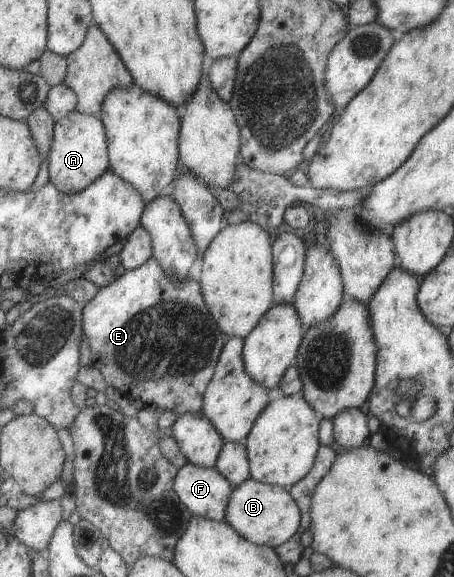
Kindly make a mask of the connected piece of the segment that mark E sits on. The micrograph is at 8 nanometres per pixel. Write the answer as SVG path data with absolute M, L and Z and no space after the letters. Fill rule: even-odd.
M151 256L144 264L132 270L125 270L115 281L109 285L101 286L95 297L92 297L82 309L82 332L87 338L90 346L90 364L99 370L100 376L103 377L105 383L111 386L123 396L126 396L130 401L140 399L144 407L155 405L157 408L172 411L176 416L185 412L199 412L203 403L203 392L206 384L211 379L214 373L214 367L218 360L220 351L223 349L227 336L217 327L215 320L211 317L208 307L204 302L200 285L198 281L189 278L180 280L177 276L168 276L163 273L159 267L157 260Z

